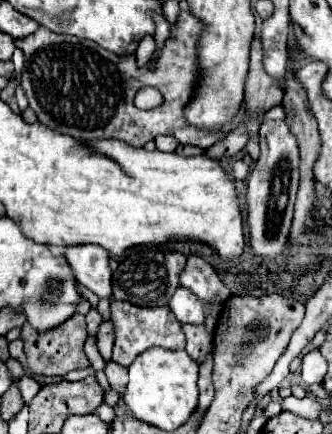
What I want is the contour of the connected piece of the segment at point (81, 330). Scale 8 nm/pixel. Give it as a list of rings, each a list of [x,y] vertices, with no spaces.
[[[73,314],[69,320],[63,324],[47,330],[47,332],[37,332],[31,324],[23,324],[21,328],[21,338],[25,342],[25,356],[27,356],[27,368],[33,374],[67,374],[69,370],[75,368],[87,368],[89,360],[83,352],[83,344],[87,338],[87,324],[83,314]]]

